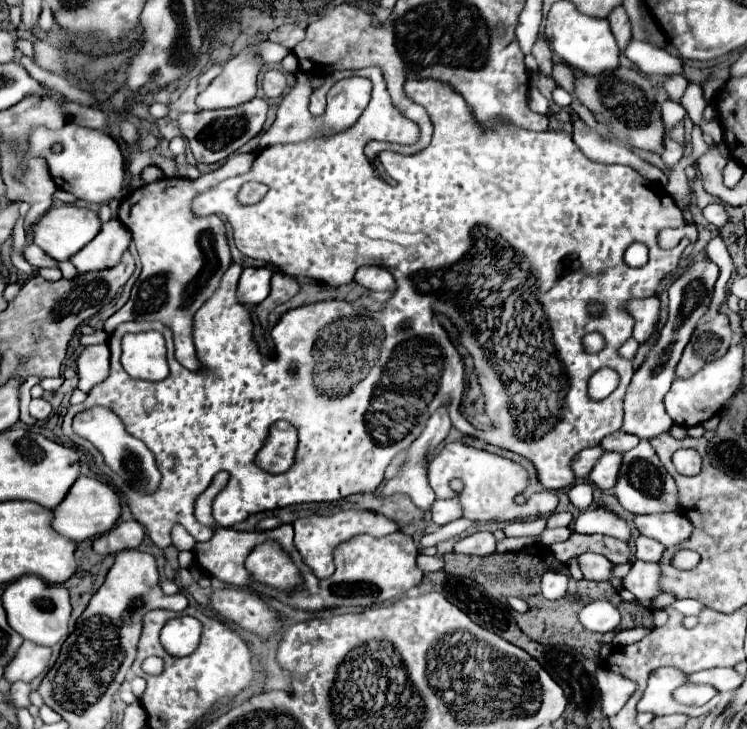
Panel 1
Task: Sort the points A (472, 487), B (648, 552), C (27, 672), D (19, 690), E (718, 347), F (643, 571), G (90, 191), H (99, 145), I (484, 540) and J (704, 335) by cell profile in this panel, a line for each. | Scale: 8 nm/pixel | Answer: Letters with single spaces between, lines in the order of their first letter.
A
B
C
D
E J
F
G H
I

